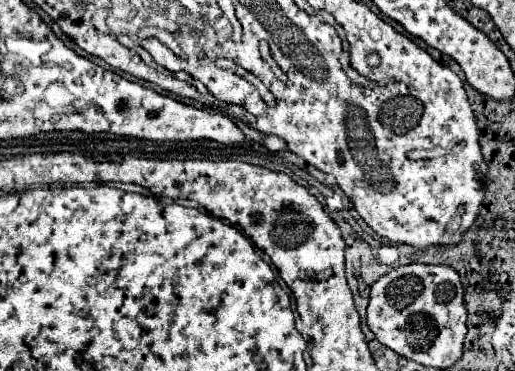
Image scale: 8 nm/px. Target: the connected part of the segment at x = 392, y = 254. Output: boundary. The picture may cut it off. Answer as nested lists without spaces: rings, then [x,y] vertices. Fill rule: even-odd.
[[[382,246],[382,248],[378,250],[378,260],[380,260],[382,264],[394,264],[394,262],[398,260],[398,256],[400,256],[398,246]]]

